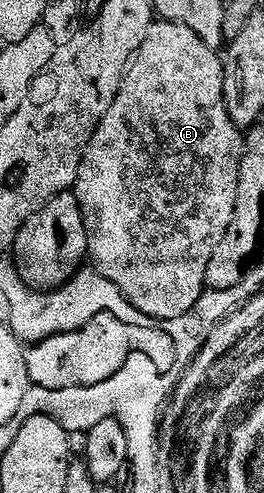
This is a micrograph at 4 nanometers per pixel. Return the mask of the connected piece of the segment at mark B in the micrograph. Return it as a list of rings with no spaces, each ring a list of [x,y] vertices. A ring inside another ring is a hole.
[[[154,20],[151,31],[147,31],[147,39],[141,41],[141,49],[133,58],[125,77],[121,80],[119,91],[115,95],[115,103],[111,103],[111,111],[103,115],[95,135],[85,152],[83,163],[79,167],[77,181],[72,192],[77,194],[77,202],[83,211],[83,223],[89,236],[88,260],[99,275],[103,275],[133,304],[143,315],[155,319],[179,319],[199,303],[201,294],[206,292],[205,276],[207,263],[211,263],[211,255],[215,255],[215,247],[227,235],[227,227],[231,227],[231,219],[235,215],[235,195],[239,195],[239,173],[243,163],[245,150],[245,133],[235,123],[231,123],[231,115],[227,115],[227,103],[223,91],[225,66],[220,52],[207,43],[191,27],[183,27],[174,21]]]

